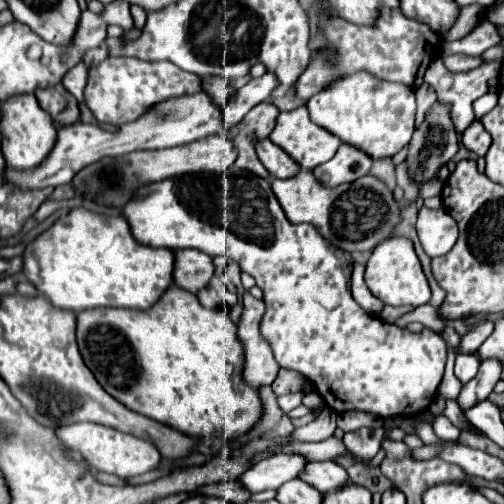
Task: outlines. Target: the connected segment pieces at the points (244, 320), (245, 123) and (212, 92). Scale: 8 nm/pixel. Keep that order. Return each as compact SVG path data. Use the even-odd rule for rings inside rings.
M249 292L243 296L243 316L239 322L239 338L245 344L245 380L253 386L271 384L279 372L279 364L275 364L275 356L271 352L271 344L263 340L259 332L259 322L265 312L265 302L253 298Z
M261 102L239 124L227 130L233 148L237 152L237 160L235 160L237 168L255 172L261 178L269 178L269 172L263 168L263 164L257 158L255 140L265 140L271 134L277 114L279 110L271 102Z
M207 76L207 78L203 78L203 88L205 88L205 92L207 92L209 96L213 96L215 102L221 104L221 106L225 106L225 104L229 102L229 98L233 96L231 92L235 90L235 88L227 82L227 78L221 78L221 76Z

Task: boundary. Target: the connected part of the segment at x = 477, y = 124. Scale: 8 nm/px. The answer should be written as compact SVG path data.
M475 120L461 134L461 142L467 150L473 150L477 156L485 156L491 146L491 134L483 128L481 120Z

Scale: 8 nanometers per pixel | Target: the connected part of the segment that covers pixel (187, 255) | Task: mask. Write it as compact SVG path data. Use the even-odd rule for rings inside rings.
M175 250L175 270L173 270L173 282L187 290L197 294L199 290L207 288L211 278L215 274L213 258L199 250Z

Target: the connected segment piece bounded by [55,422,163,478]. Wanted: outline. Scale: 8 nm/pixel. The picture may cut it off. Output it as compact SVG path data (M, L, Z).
M75 422L75 424L67 424L67 426L59 426L55 430L55 434L59 436L59 440L63 440L63 444L67 448L79 450L91 466L99 468L101 472L115 474L119 478L141 476L149 470L159 468L159 464L163 460L161 452L155 448L155 444L151 444L147 440L139 440L133 434L123 434L119 430L111 430L109 426L99 426L93 422Z

